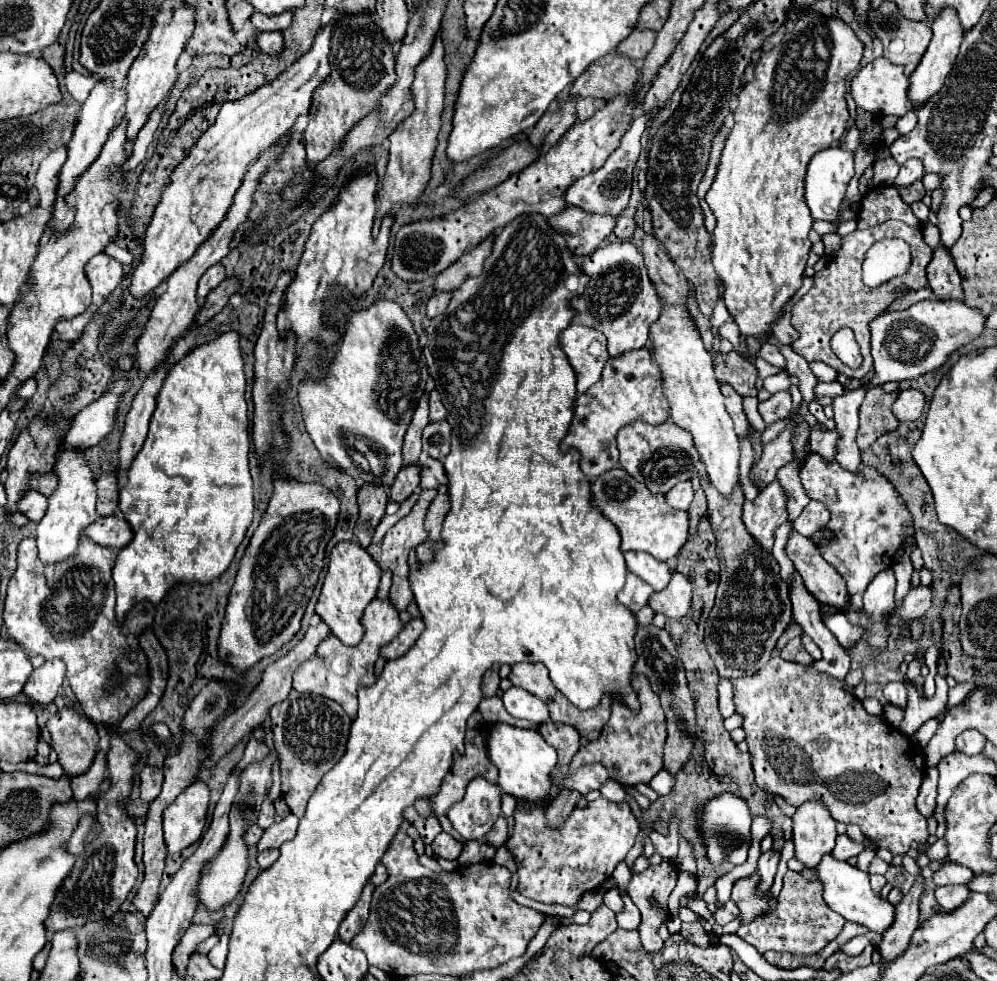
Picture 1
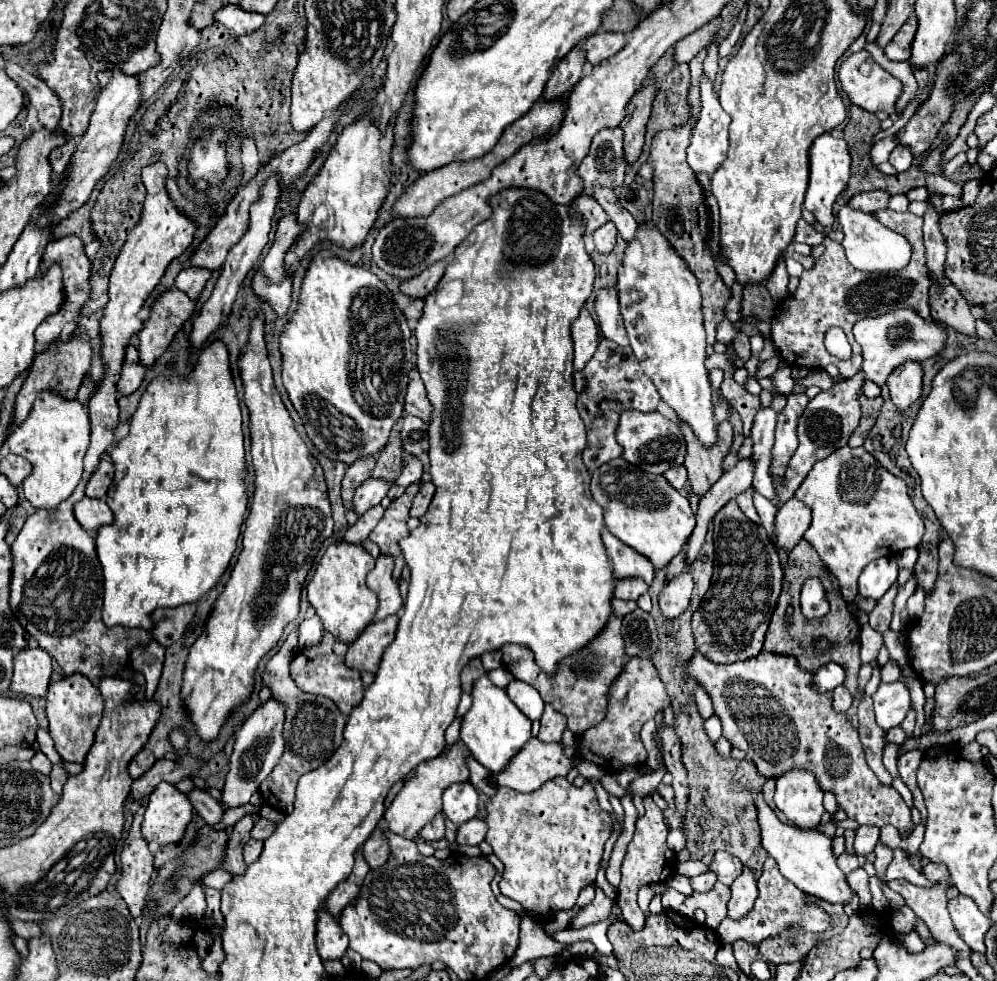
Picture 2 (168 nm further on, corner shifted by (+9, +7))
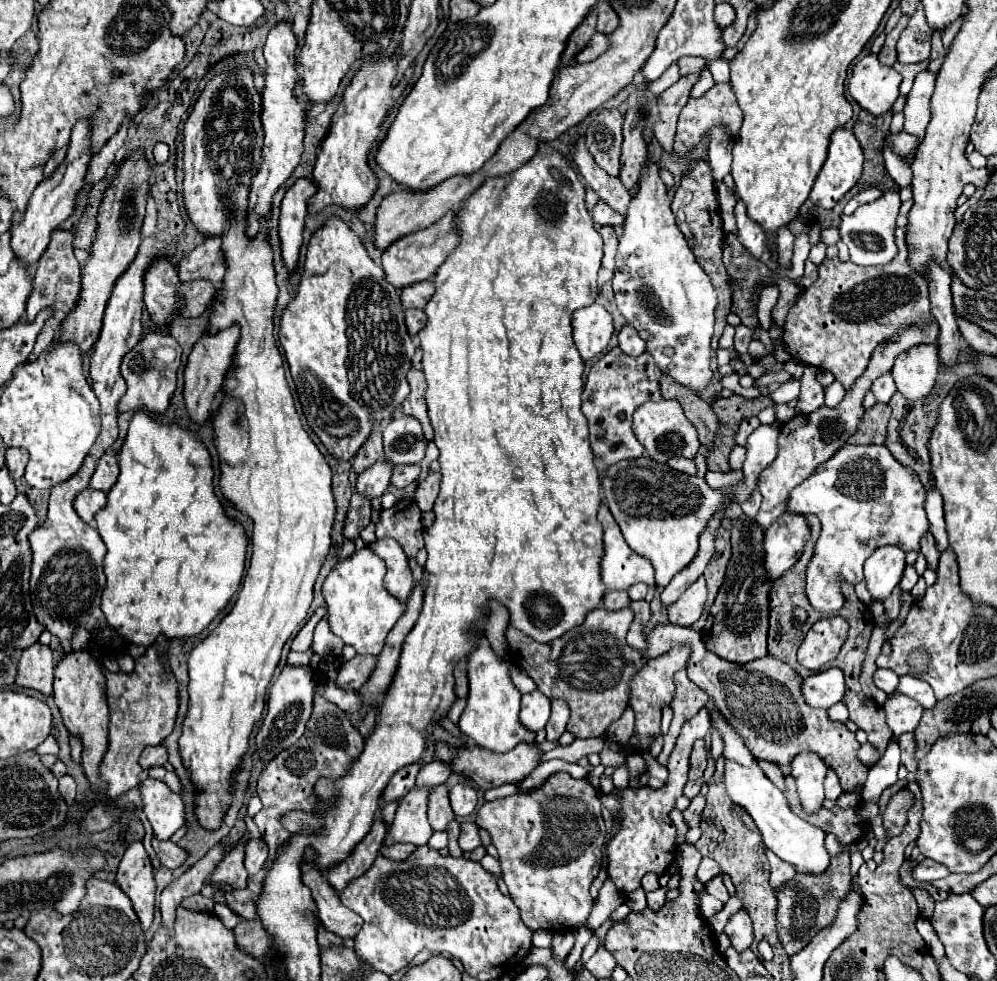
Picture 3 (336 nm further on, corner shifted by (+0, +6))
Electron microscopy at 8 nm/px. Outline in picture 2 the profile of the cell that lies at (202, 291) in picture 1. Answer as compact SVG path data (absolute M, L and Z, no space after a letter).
M188 266L188 268L184 268L184 270L176 276L176 286L178 286L178 290L186 292L192 300L196 300L196 298L200 296L200 292L204 290L208 278L210 278L210 270L208 270L208 268Z

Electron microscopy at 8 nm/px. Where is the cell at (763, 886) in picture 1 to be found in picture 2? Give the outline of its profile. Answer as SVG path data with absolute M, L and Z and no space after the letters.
M744 866L742 874L734 880L734 884L730 888L732 888L732 896L728 902L728 918L738 920L752 910L752 906L758 898L758 886L756 886L756 876L754 876L752 868Z

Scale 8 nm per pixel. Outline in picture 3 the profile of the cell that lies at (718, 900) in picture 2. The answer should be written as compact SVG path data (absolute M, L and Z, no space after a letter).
M715 875L713 879L709 879L709 881L705 883L705 889L707 889L713 897L721 899L723 903L727 903L729 895L727 895L727 887L723 885L723 877L721 877L721 875Z

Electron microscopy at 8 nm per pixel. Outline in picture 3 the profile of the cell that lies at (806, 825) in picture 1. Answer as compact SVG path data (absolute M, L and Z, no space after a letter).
M801 751L791 761L791 775L797 781L799 799L807 813L817 811L825 801L825 793L823 793L825 773L827 773L827 765L813 751Z

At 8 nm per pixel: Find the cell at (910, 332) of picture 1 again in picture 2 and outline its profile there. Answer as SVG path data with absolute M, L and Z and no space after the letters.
M900 308L886 312L882 316L864 318L858 320L852 328L856 342L862 346L864 364L862 372L866 380L876 382L878 386L884 386L886 378L904 362L924 362L928 358L934 358L938 352L944 350L948 332L946 328L936 320L922 318L914 308Z

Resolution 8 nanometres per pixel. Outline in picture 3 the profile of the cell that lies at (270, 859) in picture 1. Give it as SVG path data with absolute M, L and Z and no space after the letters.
M249 839L245 845L245 869L255 875L267 861L267 845L263 839Z

